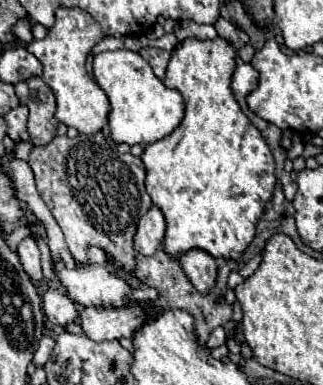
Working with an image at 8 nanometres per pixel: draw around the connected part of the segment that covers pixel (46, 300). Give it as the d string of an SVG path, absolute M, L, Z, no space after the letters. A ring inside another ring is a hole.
M54 288L46 290L46 294L42 296L42 308L44 308L46 318L56 326L70 324L78 318L76 304L70 302L70 298L64 292L54 290Z

